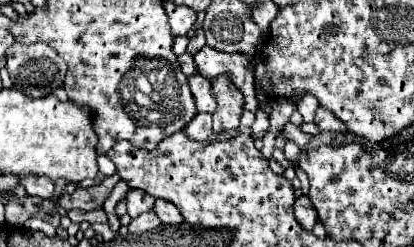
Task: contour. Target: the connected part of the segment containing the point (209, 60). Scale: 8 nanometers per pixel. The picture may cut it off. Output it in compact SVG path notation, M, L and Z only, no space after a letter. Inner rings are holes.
M204 46L196 56L194 64L200 76L212 80L214 76L228 76L244 94L244 110L254 112L258 110L258 98L254 88L254 64L248 54L226 54L216 52L210 46Z

